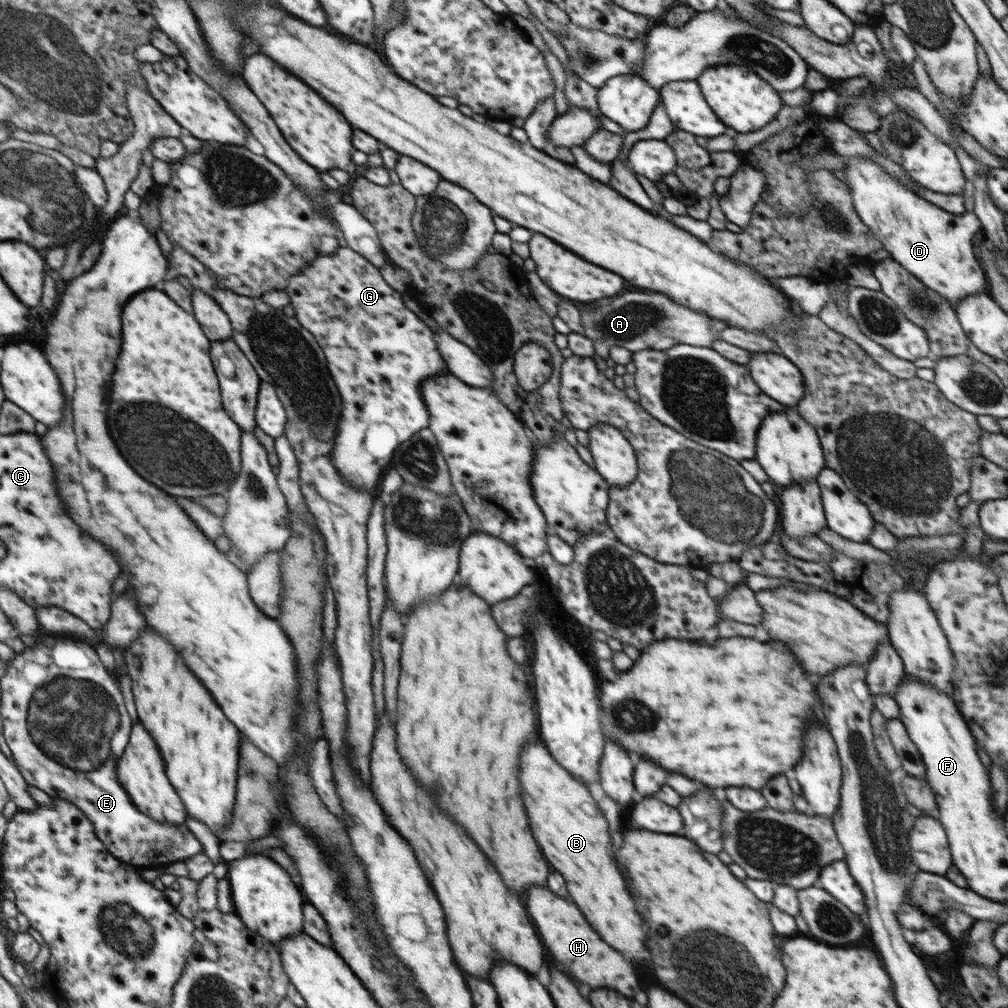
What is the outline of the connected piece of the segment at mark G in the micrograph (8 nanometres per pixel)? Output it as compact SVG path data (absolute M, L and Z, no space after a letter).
M342 244L333 253L318 255L307 267L304 267L298 274L290 277L288 284L284 289L290 297L290 302L296 312L295 319L306 329L311 332L318 341L320 348L326 356L327 365L329 366L330 374L333 381L336 383L339 390L342 402L343 411L341 412L339 423L337 424L337 435L335 438L335 446L331 452L331 461L345 480L349 480L353 486L361 488L361 490L373 490L378 484L380 476L384 476L393 462L394 451L408 438L412 438L417 432L429 426L429 412L426 410L423 395L421 394L421 386L427 377L435 377L436 375L445 375L450 373L440 351L437 349L434 331L422 320L419 316L412 312L405 304L403 293L393 289L381 275L379 268L374 266L367 258L358 254L350 247Z

